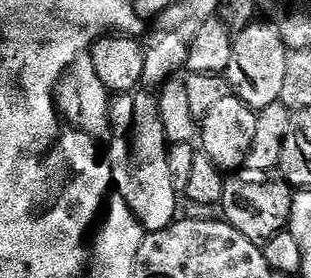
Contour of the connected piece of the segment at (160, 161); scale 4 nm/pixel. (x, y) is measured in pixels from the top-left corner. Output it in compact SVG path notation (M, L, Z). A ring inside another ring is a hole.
M138 90L133 93L133 97L136 102L136 118L132 122L130 133L109 141L108 159L114 189L120 194L120 198L124 198L128 210L132 210L143 229L155 232L174 223L179 215L180 193L172 186L171 169L168 167L169 147L164 126L160 123L157 95L150 90Z

